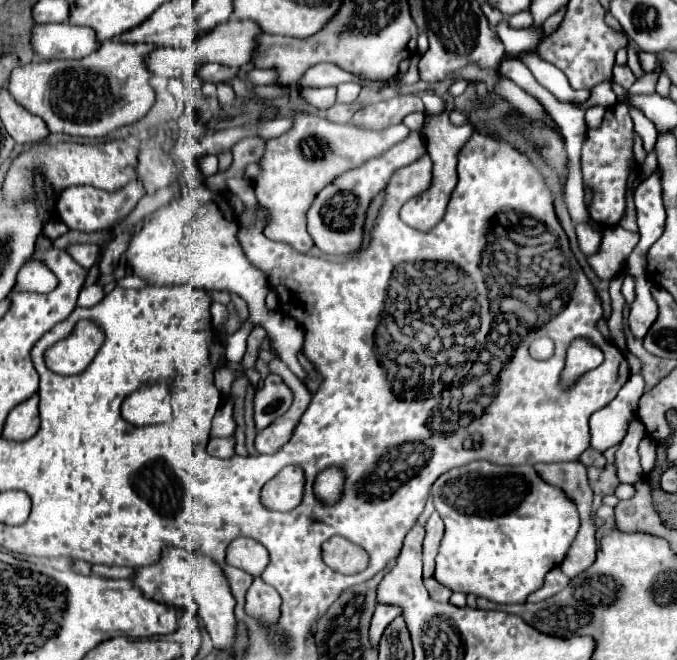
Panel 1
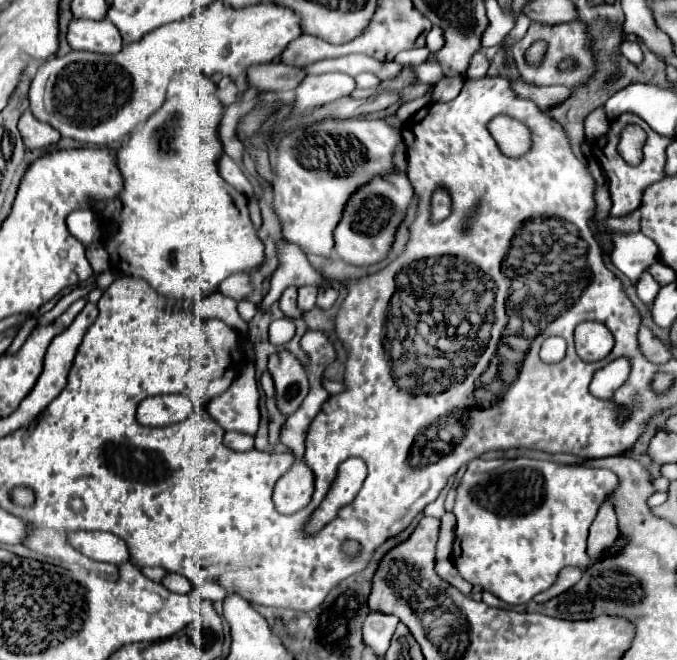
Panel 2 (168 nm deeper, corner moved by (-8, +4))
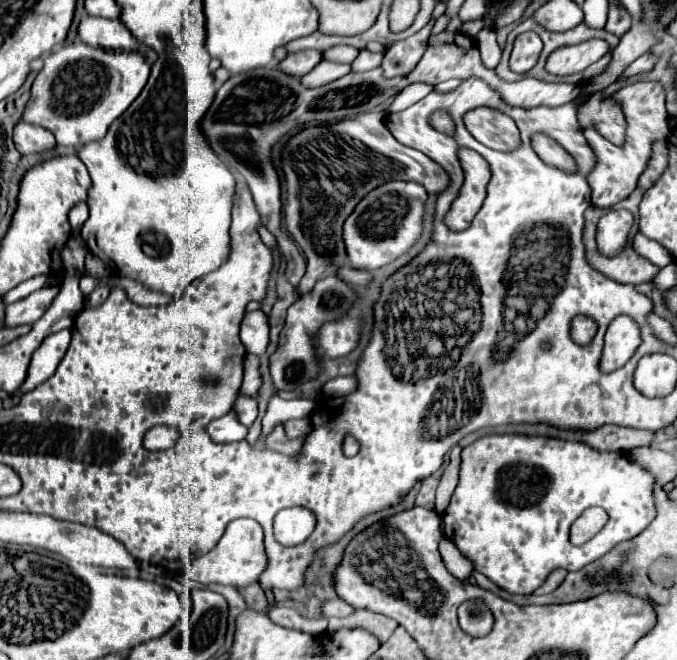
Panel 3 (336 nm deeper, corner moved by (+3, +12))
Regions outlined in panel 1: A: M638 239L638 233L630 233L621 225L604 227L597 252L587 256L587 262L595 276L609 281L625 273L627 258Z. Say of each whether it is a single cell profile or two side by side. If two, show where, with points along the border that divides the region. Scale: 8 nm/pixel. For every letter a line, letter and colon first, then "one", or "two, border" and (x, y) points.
A: one

